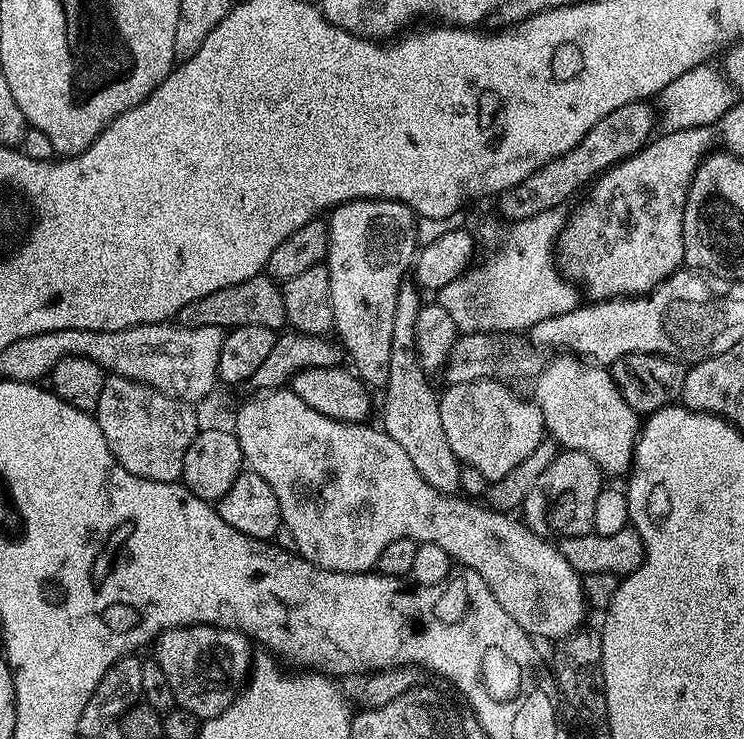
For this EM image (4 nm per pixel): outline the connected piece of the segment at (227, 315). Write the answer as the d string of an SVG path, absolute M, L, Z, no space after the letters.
M261 274L246 278L246 282L238 282L234 286L222 286L222 290L206 294L206 298L194 298L194 302L186 302L174 320L182 328L218 326L231 330L238 326L266 326L280 330L286 324L284 294L281 285L271 275Z

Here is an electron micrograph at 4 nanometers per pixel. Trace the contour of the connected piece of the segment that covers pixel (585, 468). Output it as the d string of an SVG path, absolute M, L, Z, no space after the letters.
M557 451L554 462L542 470L538 482L526 494L522 519L534 534L545 538L569 540L586 536L593 531L594 506L602 489L602 473L599 466L581 452Z

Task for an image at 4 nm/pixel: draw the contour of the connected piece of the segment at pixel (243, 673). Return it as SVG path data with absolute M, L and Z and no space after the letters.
M191 624L185 628L168 628L154 641L154 659L158 666L162 666L162 674L170 682L170 690L174 690L174 698L179 707L190 710L190 714L199 716L201 721L206 721L211 716L225 712L240 695L254 659L253 645L249 637L235 632L229 628L217 628L215 624Z

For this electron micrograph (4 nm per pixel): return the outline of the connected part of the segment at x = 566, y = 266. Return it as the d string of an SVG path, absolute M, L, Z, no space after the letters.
M711 127L687 128L657 135L647 148L626 157L596 177L587 189L588 197L573 210L572 216L570 212L560 229L560 235L556 237L556 266L565 278L582 289L589 301L642 296L645 292L654 291L675 272L681 271L685 263L682 222L686 198L700 163L713 151L712 143L716 136L712 132Z

